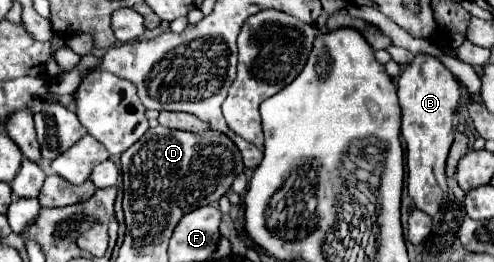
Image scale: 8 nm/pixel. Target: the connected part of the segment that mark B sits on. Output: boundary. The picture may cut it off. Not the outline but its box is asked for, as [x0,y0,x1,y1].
[397,54,463,216]

